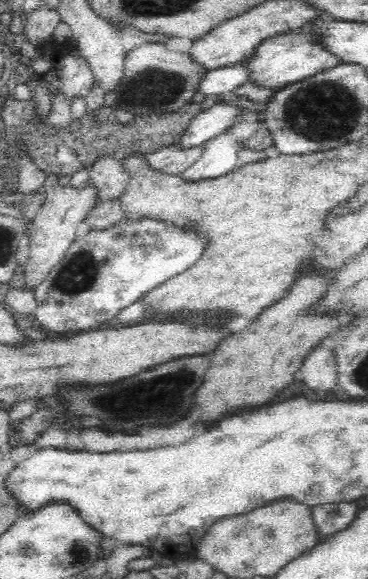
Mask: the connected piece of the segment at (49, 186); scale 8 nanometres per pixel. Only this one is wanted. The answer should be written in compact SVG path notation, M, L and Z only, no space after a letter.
M48 173L45 177L42 190L47 193L46 201L36 215L31 219L31 232L29 234L30 250L29 259L25 264L25 280L27 285L36 288L41 281L48 276L50 268L56 266L68 248L76 240L78 224L86 218L98 202L100 202L100 189L94 183L94 179L88 178L88 182L82 188L76 186L60 186L58 175Z

